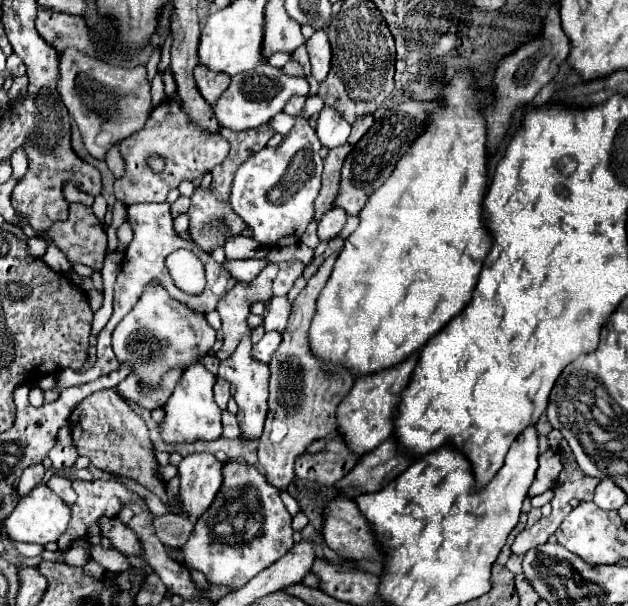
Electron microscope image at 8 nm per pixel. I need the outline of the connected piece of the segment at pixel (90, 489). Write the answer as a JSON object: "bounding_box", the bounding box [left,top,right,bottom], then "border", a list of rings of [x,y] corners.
{"bounding_box":[58,478,140,550],"border":[[[110,478],[110,480],[92,480],[92,482],[86,482],[86,480],[72,480],[72,488],[74,492],[78,494],[76,502],[70,504],[70,510],[72,510],[72,516],[70,516],[70,524],[68,524],[68,530],[64,532],[64,536],[60,536],[58,540],[58,546],[60,550],[68,550],[70,542],[76,540],[76,538],[86,538],[88,534],[100,534],[100,528],[98,528],[98,518],[100,516],[108,516],[108,518],[114,518],[118,516],[120,508],[124,506],[124,502],[140,502],[140,496],[136,496],[134,492],[126,490],[116,478]]]}

